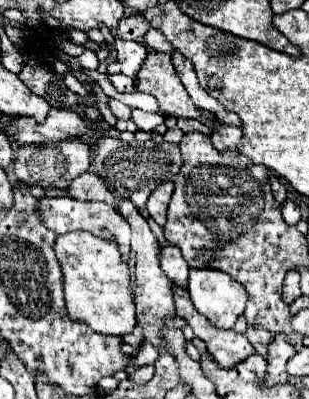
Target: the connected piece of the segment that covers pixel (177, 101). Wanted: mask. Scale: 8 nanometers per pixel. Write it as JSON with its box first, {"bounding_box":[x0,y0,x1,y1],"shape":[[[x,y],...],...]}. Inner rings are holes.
{"bounding_box":[135,52,213,126],"shape":[[[149,52],[145,64],[137,74],[135,84],[137,84],[137,90],[147,92],[159,100],[161,114],[175,116],[175,118],[197,118],[203,124],[213,126],[213,120],[203,118],[197,106],[191,102],[167,54]]]}

